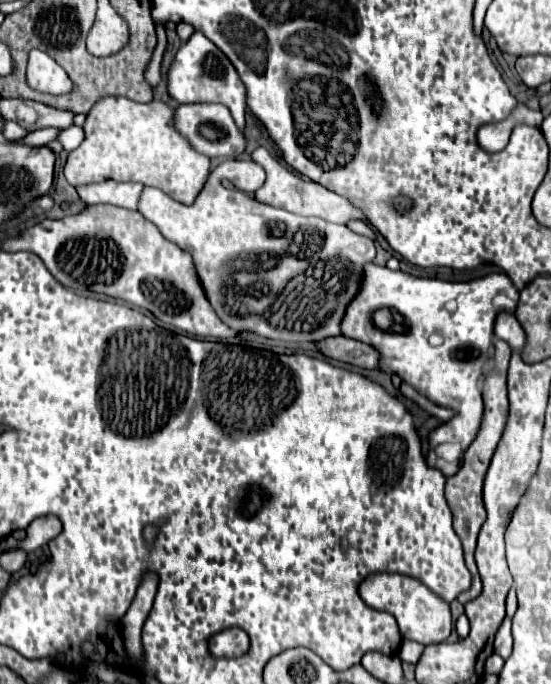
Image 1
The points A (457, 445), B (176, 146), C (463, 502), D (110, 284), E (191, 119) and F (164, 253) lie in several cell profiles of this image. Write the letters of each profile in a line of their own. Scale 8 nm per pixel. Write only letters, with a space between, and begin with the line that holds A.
A
B
C
D F
E

